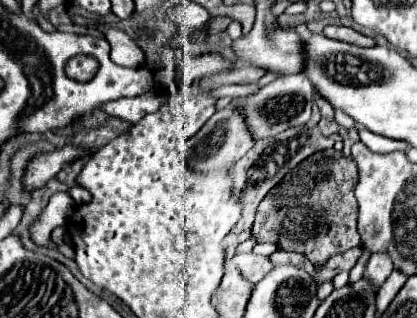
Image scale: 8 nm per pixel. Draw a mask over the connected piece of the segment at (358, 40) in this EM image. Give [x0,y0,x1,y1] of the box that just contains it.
[324,26,374,46]

